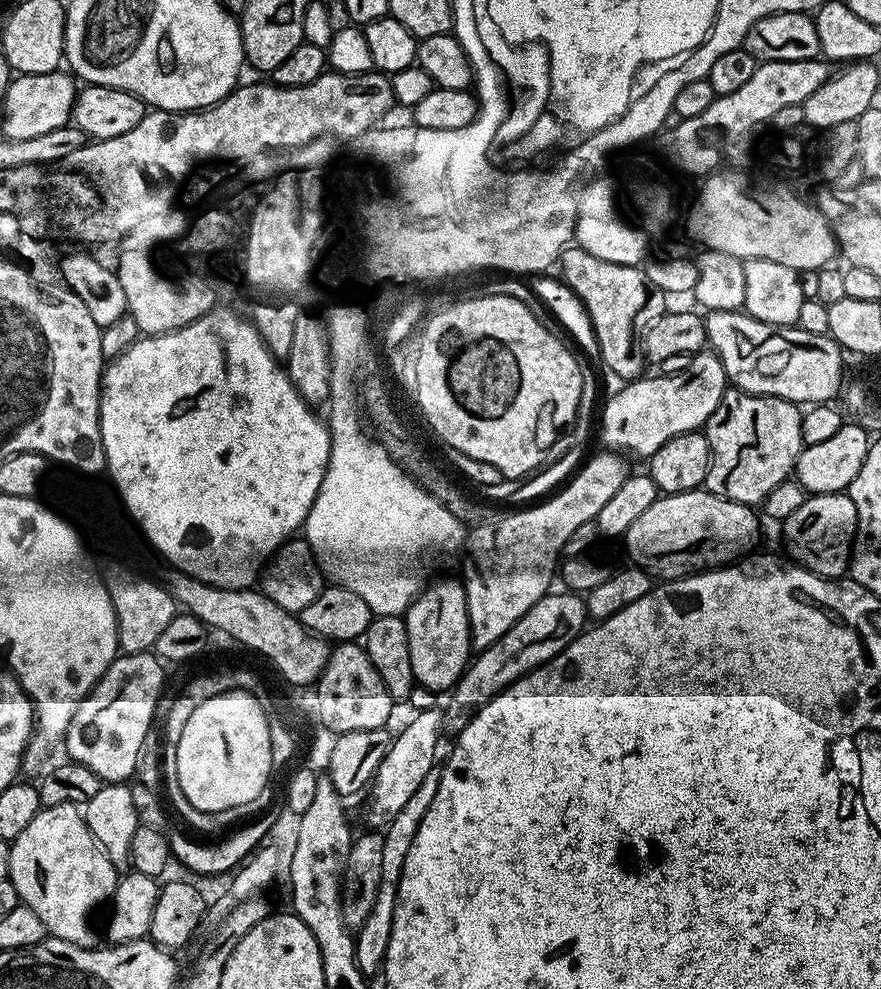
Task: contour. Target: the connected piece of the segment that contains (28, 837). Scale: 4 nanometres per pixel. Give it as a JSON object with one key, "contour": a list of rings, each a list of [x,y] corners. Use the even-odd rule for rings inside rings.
{"contour":[[[75,804],[41,808],[11,846],[8,879],[14,882],[23,907],[34,910],[51,935],[83,948],[93,947],[97,940],[92,915],[99,904],[107,905],[115,896],[118,869],[90,834],[83,811]]]}

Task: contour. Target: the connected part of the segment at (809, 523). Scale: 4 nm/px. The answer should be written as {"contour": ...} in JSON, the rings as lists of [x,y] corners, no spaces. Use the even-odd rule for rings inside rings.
{"contour":[[[843,491],[809,495],[798,510],[782,522],[787,555],[795,563],[820,576],[840,578],[849,571],[854,545],[858,540],[858,510]]]}

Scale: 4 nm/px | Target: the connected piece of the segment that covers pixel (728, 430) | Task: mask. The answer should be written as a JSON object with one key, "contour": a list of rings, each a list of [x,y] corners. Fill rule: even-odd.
{"contour":[[[729,387],[706,423],[712,465],[703,487],[713,496],[739,504],[763,505],[767,495],[793,475],[796,459],[805,447],[801,417],[801,409],[790,400],[754,396]]]}

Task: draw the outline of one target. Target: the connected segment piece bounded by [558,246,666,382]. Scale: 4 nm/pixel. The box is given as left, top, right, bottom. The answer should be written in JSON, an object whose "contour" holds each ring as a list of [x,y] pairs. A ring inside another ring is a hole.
{"contour":[[[569,246],[564,249],[559,261],[559,267],[564,267],[564,280],[568,288],[584,303],[588,316],[592,319],[592,328],[596,331],[596,340],[600,343],[600,356],[604,364],[616,376],[621,376],[621,381],[634,381],[643,373],[646,367],[644,350],[641,341],[638,339],[638,328],[636,332],[636,320],[651,322],[663,316],[666,311],[666,294],[654,282],[650,282],[647,271],[643,267],[634,264],[615,264],[606,262],[602,258],[594,258],[584,248]]]}

